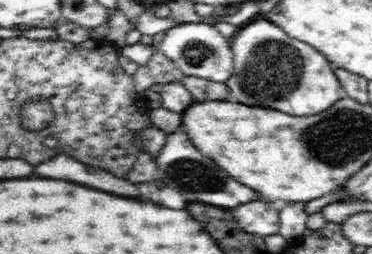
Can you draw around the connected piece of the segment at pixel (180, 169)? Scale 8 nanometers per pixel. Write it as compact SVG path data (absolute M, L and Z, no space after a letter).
M176 131L171 135L167 135L166 144L162 148L162 152L158 154L156 160L157 169L155 170L155 178L164 186L178 190L186 200L190 202L204 202L210 206L220 206L220 208L236 208L254 200L262 200L258 198L258 194L254 194L254 190L242 186L242 182L236 182L234 178L230 178L226 172L222 172L220 166L216 166L216 162L212 158L204 158L204 154L196 145L192 144L188 133Z

